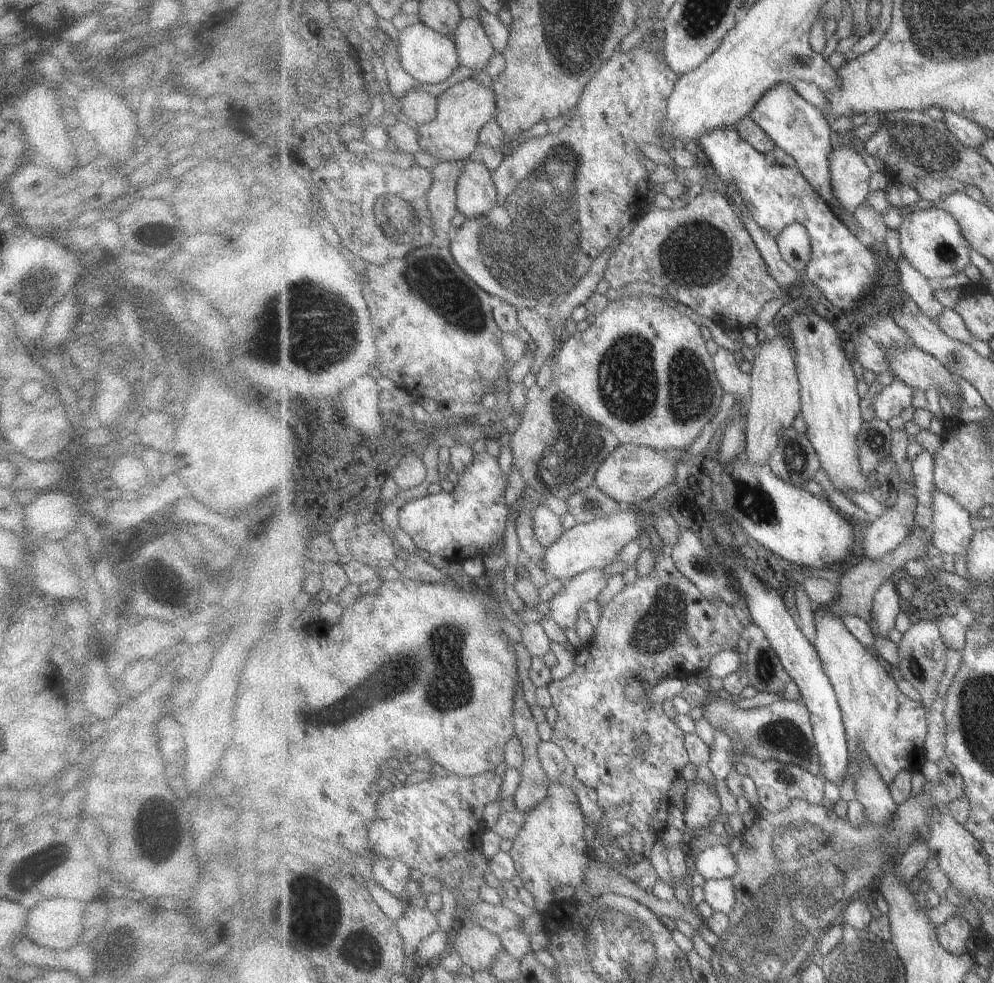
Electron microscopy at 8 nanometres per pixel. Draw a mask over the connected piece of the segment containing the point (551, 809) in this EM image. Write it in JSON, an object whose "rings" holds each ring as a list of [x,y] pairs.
{"rings":[[[552,782],[548,790],[548,797],[526,814],[523,828],[514,840],[514,845],[509,853],[513,857],[518,870],[518,884],[523,885],[535,896],[535,910],[540,914],[547,911],[551,902],[554,901],[554,893],[557,889],[565,885],[576,887],[585,880],[591,862],[591,852],[589,852],[587,840],[585,840],[585,823],[586,818],[580,798],[573,787],[563,783]]]}

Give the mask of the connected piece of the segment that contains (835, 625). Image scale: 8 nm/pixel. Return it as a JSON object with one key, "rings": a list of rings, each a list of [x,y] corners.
{"rings":[[[819,607],[814,613],[814,620],[816,626],[814,645],[840,700],[851,756],[856,756],[861,751],[867,753],[888,785],[902,770],[920,772],[921,766],[927,759],[924,747],[925,739],[928,736],[927,708],[920,702],[911,700],[909,696],[899,690],[895,678],[877,660],[877,653],[857,640],[857,637],[844,623],[843,616],[840,617],[825,607]]]}

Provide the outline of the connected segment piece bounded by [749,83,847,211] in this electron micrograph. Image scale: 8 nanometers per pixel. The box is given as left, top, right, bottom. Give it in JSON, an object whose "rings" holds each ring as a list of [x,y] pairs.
{"rings":[[[780,83],[773,89],[769,89],[768,93],[765,94],[763,98],[756,104],[756,108],[752,110],[751,114],[749,116],[761,127],[769,136],[775,141],[775,144],[777,147],[781,148],[783,151],[785,151],[787,154],[790,154],[795,160],[797,166],[801,169],[801,172],[805,175],[805,178],[808,179],[808,181],[811,183],[811,186],[832,206],[835,207],[835,209],[843,209],[845,208],[841,206],[840,202],[838,201],[838,198],[836,197],[836,194],[833,190],[832,185],[832,170],[831,170],[831,156],[832,156],[832,150],[835,146],[835,134],[833,130],[831,130],[831,126],[829,126],[829,122],[827,121],[828,118],[826,114],[824,113],[824,110],[822,108],[819,108],[818,106],[815,106],[813,103],[807,102],[795,89],[793,84],[790,83]]]}

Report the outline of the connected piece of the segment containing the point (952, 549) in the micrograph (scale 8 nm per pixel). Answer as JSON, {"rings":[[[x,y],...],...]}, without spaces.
{"rings":[[[936,488],[932,498],[934,517],[928,531],[932,534],[932,544],[944,555],[968,558],[968,552],[975,531],[971,526],[972,514],[966,511],[955,499]]]}

